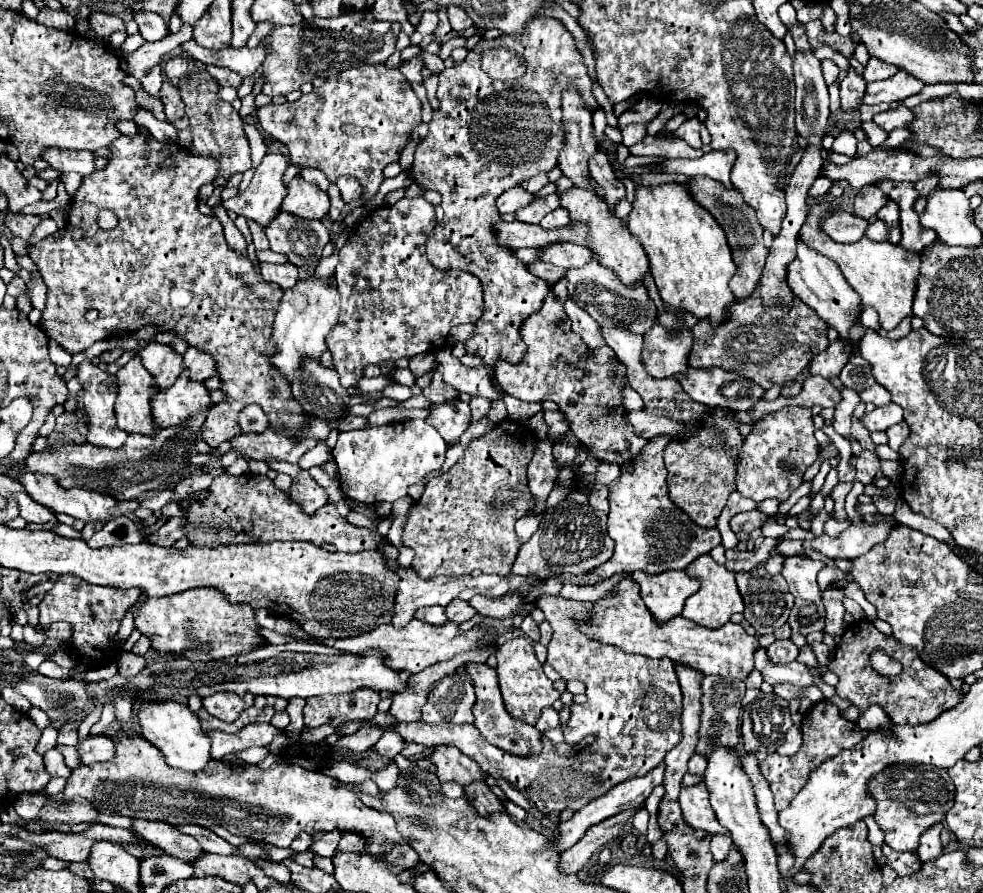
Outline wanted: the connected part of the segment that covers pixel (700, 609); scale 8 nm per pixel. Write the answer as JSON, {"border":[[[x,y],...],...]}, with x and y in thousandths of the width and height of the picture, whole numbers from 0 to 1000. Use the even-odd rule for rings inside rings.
{"border":[[[721,620],[709,625],[709,629],[705,629],[705,634],[699,634],[699,638],[713,652],[713,658],[705,667],[699,670],[697,681],[693,685],[697,692],[705,694],[711,701],[727,705],[727,703],[733,703],[736,699],[740,699],[744,694],[744,688],[756,685],[756,670],[752,665],[752,658],[748,652],[748,641],[742,641],[738,634],[729,632]]]}

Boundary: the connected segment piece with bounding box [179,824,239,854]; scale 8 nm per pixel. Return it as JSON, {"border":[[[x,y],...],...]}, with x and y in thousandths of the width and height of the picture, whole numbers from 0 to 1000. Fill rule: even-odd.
{"border":[[[192,923],[192,925],[182,925],[188,934],[194,934],[209,954],[215,954],[215,956],[241,956],[241,950],[243,947],[237,947],[233,945],[229,938],[221,936],[217,929],[213,927],[207,927],[207,925],[198,925],[198,923]]]}

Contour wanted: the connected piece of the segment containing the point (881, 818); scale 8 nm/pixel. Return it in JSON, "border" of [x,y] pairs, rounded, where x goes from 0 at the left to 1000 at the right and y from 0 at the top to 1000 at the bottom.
{"border":[[[904,858],[884,876],[884,887],[892,896],[890,918],[900,932],[900,943],[908,952],[931,954],[935,938],[947,925],[961,918],[961,912],[969,905],[972,880],[963,862],[953,858]]]}

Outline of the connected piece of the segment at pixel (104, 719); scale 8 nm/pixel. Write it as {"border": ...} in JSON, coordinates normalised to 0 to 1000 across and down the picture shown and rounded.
{"border":[[[106,791],[101,807],[93,815],[92,823],[106,822],[108,816],[117,807],[117,794],[115,791]]]}

